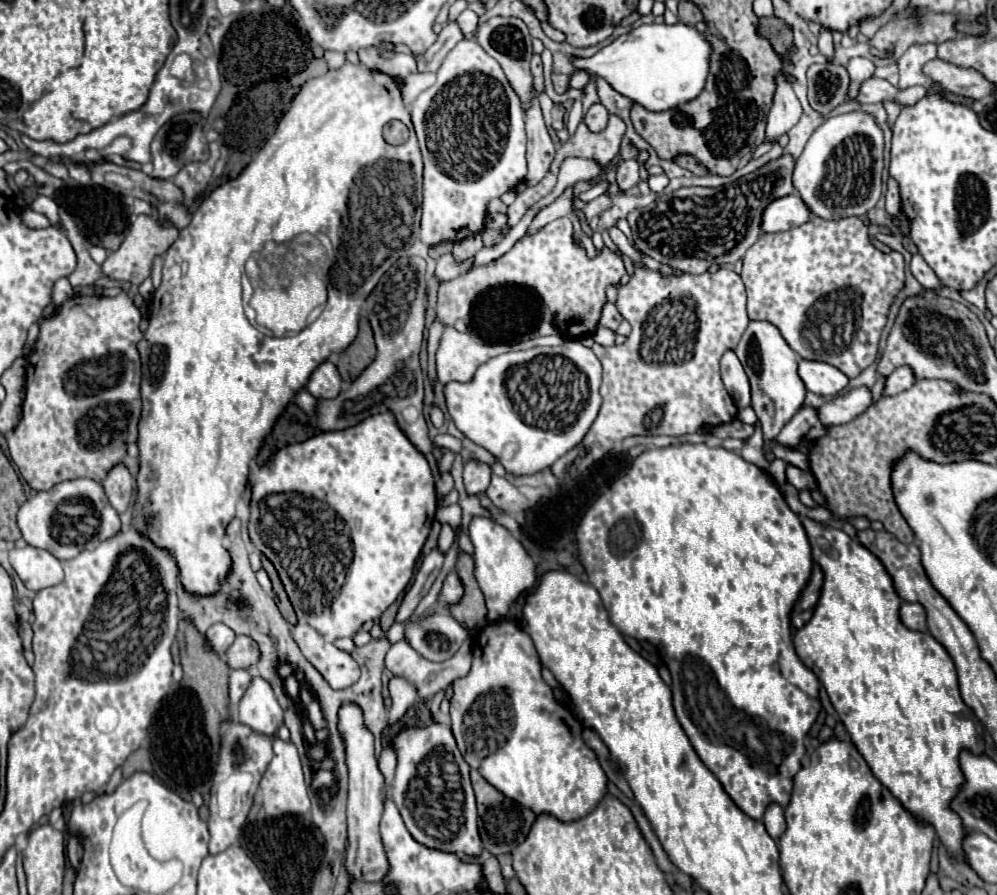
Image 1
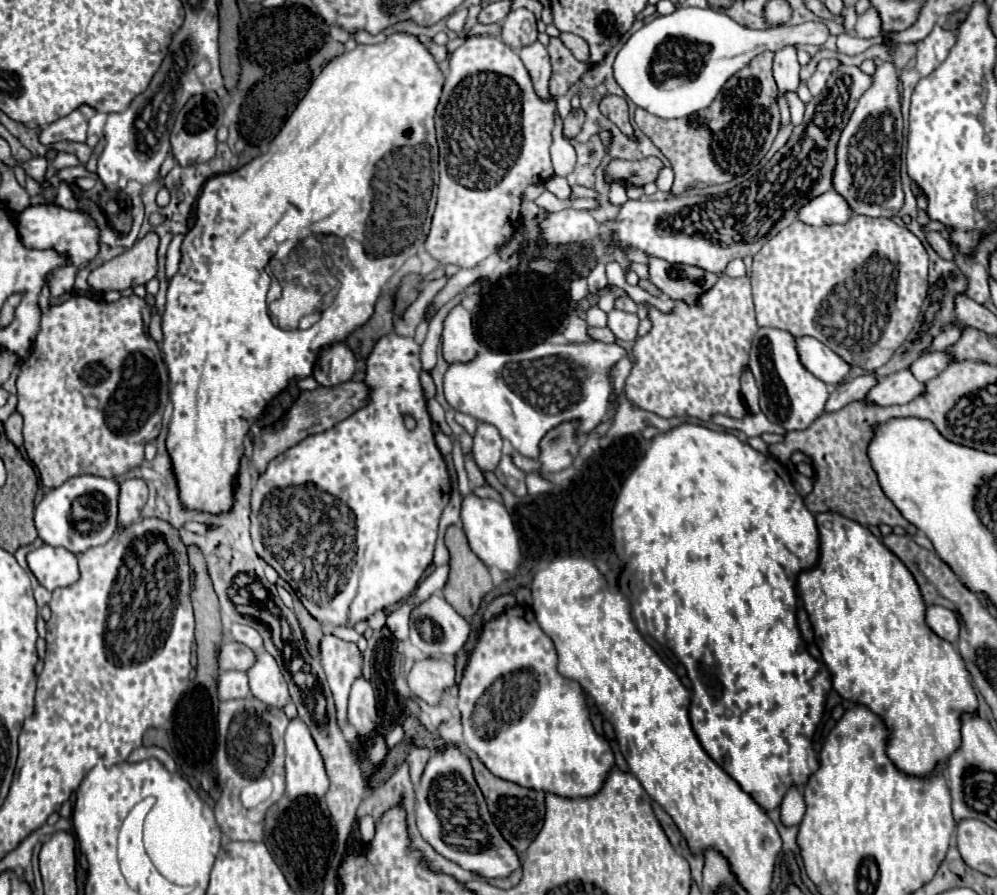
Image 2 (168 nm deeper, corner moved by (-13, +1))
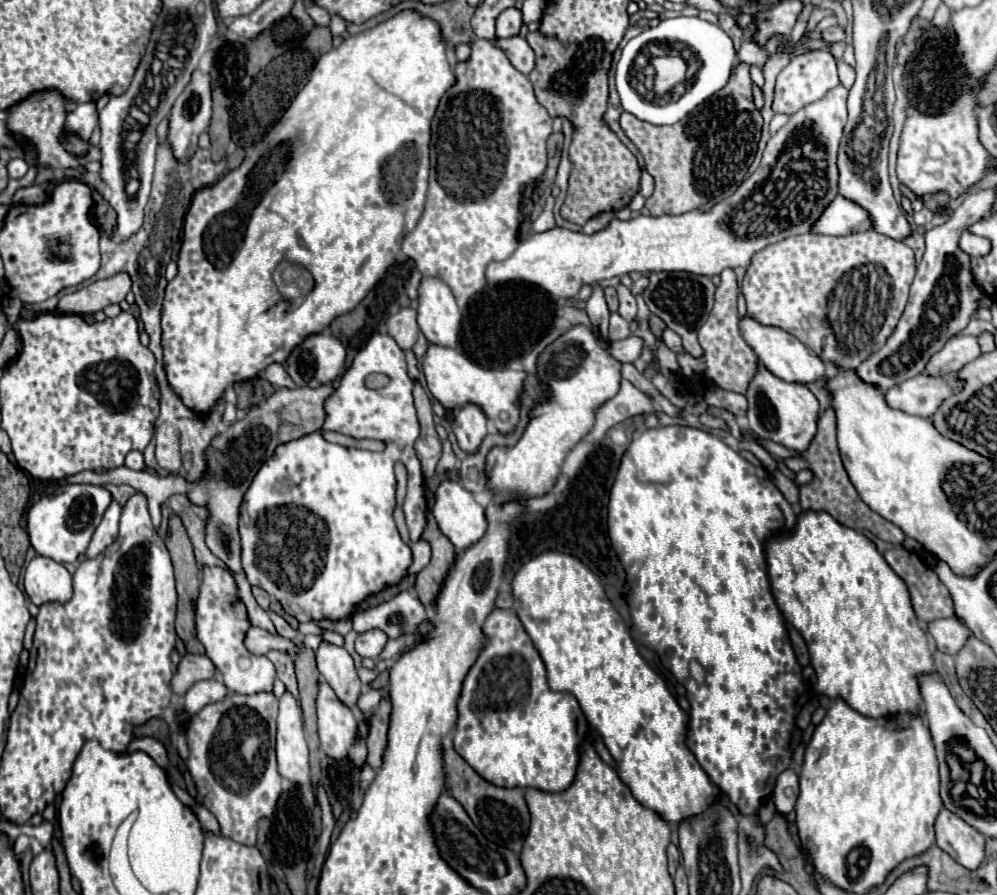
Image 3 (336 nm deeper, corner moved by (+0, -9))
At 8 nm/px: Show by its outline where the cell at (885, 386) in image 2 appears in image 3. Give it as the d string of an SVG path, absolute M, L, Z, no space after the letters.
M917 374L915 378L909 378L903 384L889 388L885 398L891 408L931 418L941 406L941 402L953 394L959 394L963 386L965 382L957 374Z

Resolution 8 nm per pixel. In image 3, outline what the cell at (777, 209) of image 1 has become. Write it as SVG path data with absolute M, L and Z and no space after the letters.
M837 196L815 222L813 232L829 234L829 236L849 236L855 232L865 232L873 228L873 220L857 202L849 202L847 198Z

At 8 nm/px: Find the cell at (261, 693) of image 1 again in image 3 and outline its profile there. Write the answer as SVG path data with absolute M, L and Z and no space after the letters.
M203 566L199 596L195 602L195 632L199 642L205 646L209 660L223 674L225 686L231 692L239 694L269 692L275 680L275 666L267 656L255 656L245 648L243 640L249 628L251 628L249 616L245 604L237 596L237 582L233 574L229 570Z

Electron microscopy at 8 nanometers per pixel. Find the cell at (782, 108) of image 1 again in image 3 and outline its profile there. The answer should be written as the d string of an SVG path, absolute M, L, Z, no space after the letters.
M749 26L743 34L743 44L741 44L741 50L739 50L739 60L745 62L745 64L755 64L755 66L763 66L765 60L769 56L775 54L777 46L779 46L779 38L773 38L769 40L765 46L757 46L755 42L751 42L751 34L755 32L755 26Z

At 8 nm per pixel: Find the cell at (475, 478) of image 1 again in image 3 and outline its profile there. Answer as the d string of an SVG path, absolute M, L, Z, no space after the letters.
M465 404L453 418L453 432L461 450L475 452L487 434L485 414L477 404Z

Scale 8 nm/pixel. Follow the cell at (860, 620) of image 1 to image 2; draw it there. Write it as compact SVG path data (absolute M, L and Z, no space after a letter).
M816 514L820 532L818 566L798 576L798 592L814 628L822 660L832 674L834 690L846 700L866 704L876 716L882 716L888 728L886 754L894 766L908 774L926 778L936 766L946 764L946 756L962 744L958 720L962 712L978 712L978 698L966 670L966 664L954 644L938 638L924 622L926 604L912 572L864 526L840 514Z

